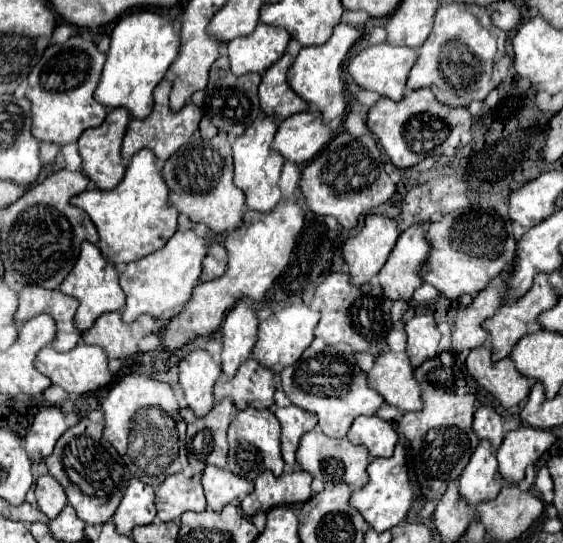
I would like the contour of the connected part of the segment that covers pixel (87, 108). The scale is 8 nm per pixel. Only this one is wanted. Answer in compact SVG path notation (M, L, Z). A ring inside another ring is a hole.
M74 34L68 42L46 48L42 60L28 76L26 90L26 98L32 102L32 134L40 142L54 142L64 146L76 142L84 130L104 122L108 110L94 98L104 62L106 54L100 52L96 44L86 40L82 34Z

